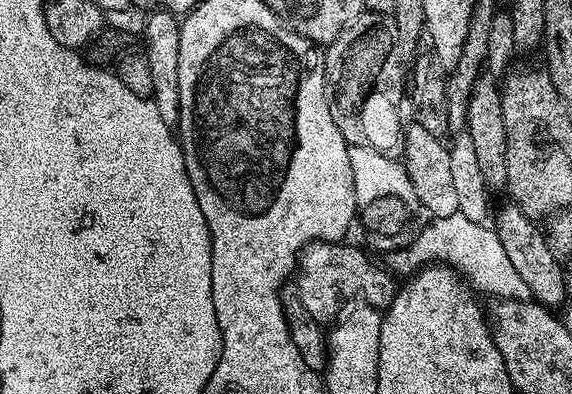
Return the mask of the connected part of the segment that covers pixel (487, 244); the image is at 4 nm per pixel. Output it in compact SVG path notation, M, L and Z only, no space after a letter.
M461 214L432 218L421 228L420 235L408 247L400 246L397 250L389 252L386 266L393 275L408 276L436 259L463 275L477 291L485 290L488 294L494 294L495 299L524 300L529 297L522 276L518 276L518 272L514 272L514 268L508 265L503 253L498 252L498 243L491 225L471 222Z

